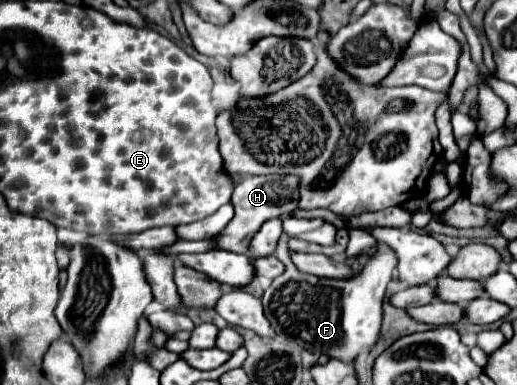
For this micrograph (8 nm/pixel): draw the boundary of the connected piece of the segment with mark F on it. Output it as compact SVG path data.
M376 245L368 252L368 263L356 271L350 279L322 279L314 275L306 275L294 269L288 257L280 255L280 261L286 265L284 273L272 281L272 285L262 295L264 315L272 323L274 331L278 335L288 335L294 339L296 345L300 345L306 351L312 351L316 355L326 353L328 357L352 361L362 349L372 349L378 333L380 333L380 321L382 321L382 301L384 301L384 289L392 279L392 271L396 267L396 253L390 247Z

